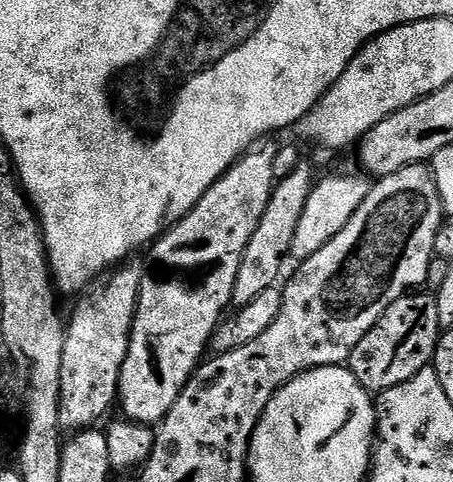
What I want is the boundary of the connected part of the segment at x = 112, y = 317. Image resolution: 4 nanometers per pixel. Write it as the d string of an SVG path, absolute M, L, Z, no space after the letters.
M127 263L111 271L97 287L81 297L83 300L75 306L74 313L68 316L64 362L60 362L58 403L58 426L63 433L73 434L93 429L97 425L94 423L104 419L110 407L115 407L120 370L128 354L130 331L144 271L141 263L134 263Z

